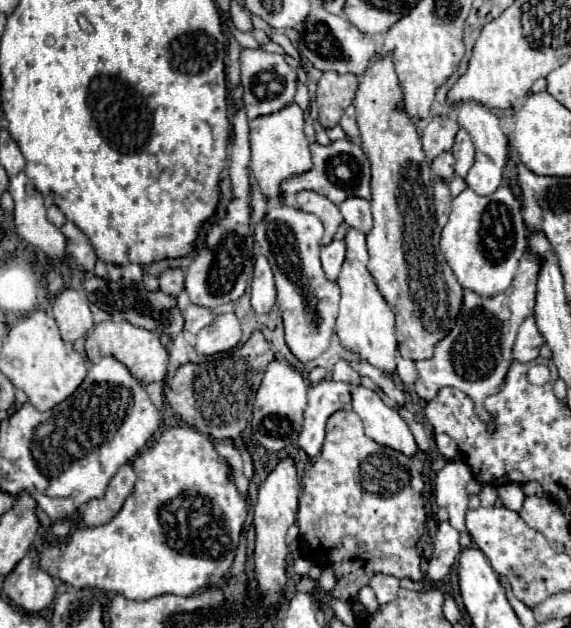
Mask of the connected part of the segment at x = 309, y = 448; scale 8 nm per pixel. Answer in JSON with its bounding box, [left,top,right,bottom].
[297,381,351,459]

